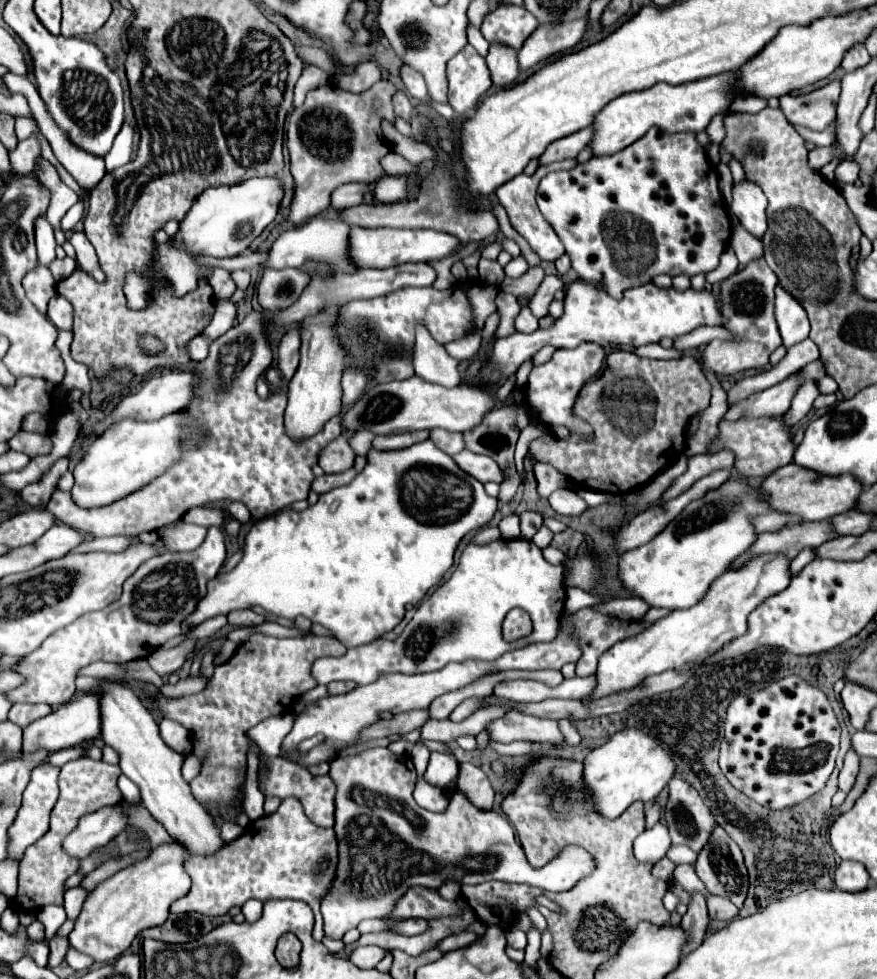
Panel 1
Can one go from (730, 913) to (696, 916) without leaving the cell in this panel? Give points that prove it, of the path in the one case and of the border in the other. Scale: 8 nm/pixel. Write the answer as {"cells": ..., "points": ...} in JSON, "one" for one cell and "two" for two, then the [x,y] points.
{"cells":"two","points":[[706,897],[707,909],[712,923]]}

